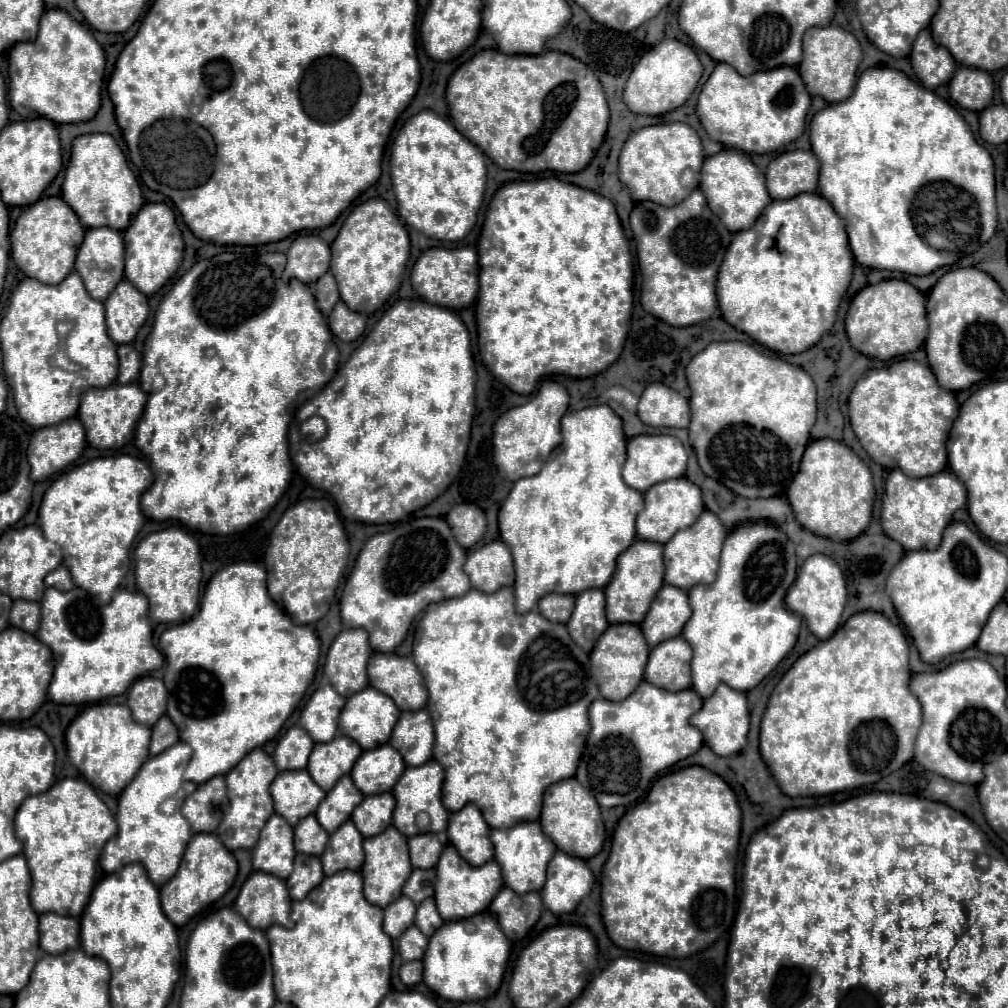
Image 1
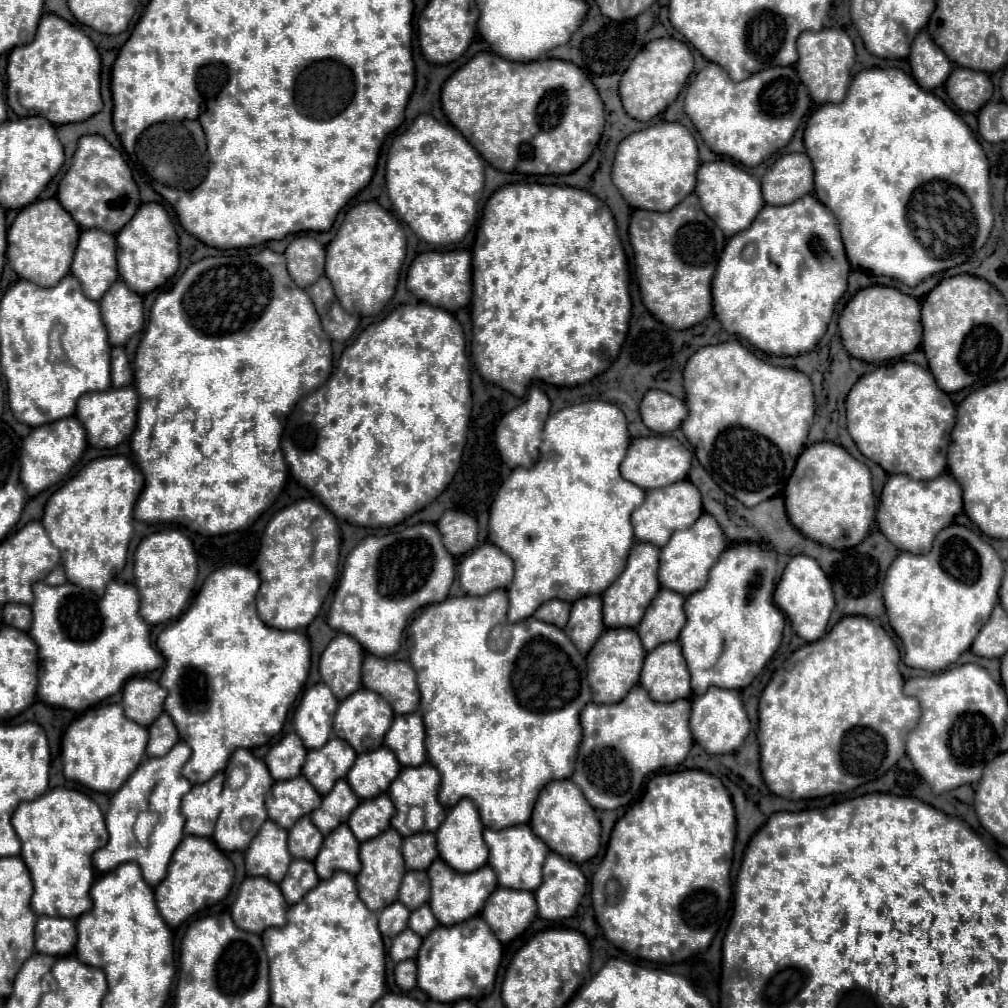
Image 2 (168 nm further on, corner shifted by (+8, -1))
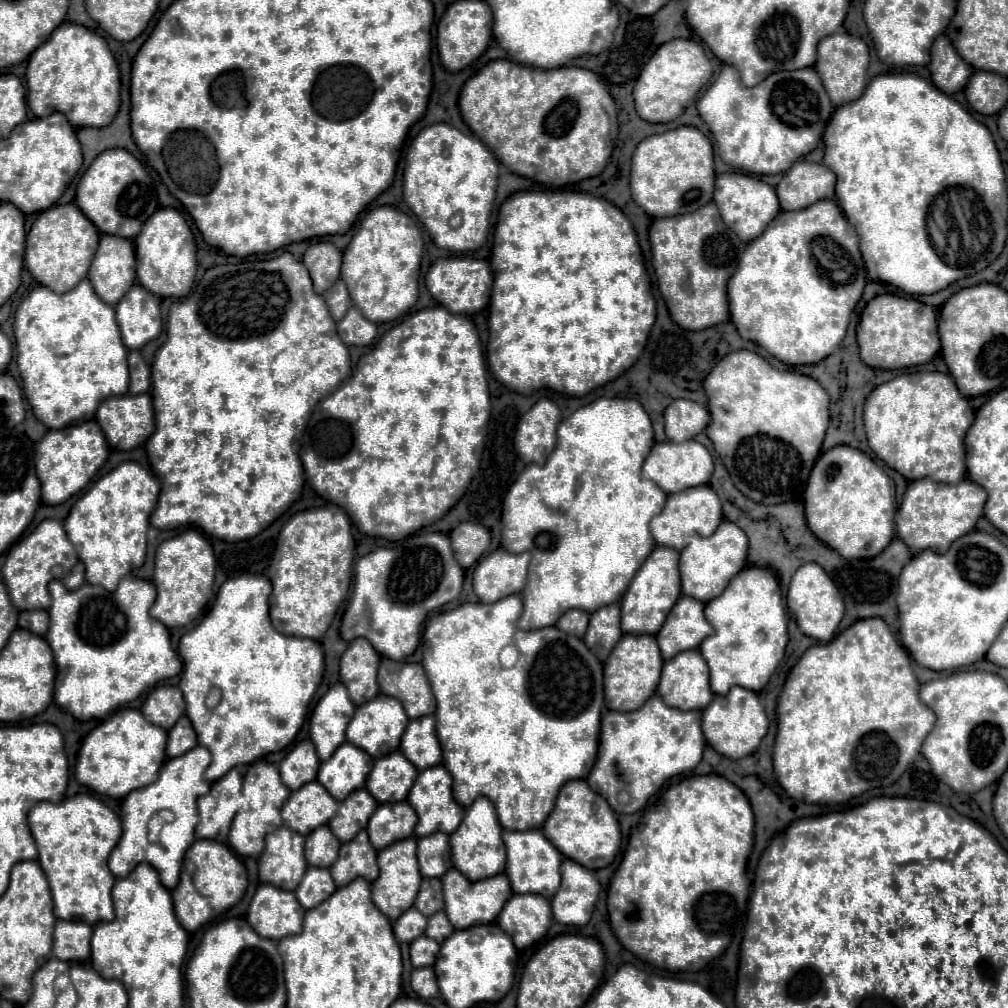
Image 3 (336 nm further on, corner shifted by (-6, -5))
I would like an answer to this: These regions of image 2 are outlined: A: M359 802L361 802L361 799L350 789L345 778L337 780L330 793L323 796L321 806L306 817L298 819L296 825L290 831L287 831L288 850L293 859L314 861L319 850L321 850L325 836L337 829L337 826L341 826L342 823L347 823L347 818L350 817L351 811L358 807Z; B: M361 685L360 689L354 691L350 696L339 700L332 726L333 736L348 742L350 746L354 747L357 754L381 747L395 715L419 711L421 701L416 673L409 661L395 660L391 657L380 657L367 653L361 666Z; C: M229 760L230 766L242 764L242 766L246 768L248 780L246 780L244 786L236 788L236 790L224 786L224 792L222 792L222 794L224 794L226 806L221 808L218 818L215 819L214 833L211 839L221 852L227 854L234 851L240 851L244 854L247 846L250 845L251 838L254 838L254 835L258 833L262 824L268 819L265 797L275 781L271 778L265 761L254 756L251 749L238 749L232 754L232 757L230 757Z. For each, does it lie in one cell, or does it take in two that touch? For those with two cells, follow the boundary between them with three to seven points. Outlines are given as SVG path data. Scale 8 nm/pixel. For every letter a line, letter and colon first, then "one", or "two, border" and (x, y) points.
A: two, border (309, 815), (310, 820), (324, 837)
B: two, border (362, 686), (378, 693), (389, 704), (394, 715)
C: one

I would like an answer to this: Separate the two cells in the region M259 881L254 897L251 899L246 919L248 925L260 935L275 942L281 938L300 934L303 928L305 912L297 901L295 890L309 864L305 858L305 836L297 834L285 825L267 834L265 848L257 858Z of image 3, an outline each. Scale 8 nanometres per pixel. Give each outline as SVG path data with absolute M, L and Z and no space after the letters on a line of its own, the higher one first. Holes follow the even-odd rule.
M280 826L267 834L265 848L257 862L261 883L295 891L309 867L305 858L305 836Z
M261 882L256 886L246 915L248 925L260 937L275 942L300 934L307 909L297 901L295 891L281 890Z

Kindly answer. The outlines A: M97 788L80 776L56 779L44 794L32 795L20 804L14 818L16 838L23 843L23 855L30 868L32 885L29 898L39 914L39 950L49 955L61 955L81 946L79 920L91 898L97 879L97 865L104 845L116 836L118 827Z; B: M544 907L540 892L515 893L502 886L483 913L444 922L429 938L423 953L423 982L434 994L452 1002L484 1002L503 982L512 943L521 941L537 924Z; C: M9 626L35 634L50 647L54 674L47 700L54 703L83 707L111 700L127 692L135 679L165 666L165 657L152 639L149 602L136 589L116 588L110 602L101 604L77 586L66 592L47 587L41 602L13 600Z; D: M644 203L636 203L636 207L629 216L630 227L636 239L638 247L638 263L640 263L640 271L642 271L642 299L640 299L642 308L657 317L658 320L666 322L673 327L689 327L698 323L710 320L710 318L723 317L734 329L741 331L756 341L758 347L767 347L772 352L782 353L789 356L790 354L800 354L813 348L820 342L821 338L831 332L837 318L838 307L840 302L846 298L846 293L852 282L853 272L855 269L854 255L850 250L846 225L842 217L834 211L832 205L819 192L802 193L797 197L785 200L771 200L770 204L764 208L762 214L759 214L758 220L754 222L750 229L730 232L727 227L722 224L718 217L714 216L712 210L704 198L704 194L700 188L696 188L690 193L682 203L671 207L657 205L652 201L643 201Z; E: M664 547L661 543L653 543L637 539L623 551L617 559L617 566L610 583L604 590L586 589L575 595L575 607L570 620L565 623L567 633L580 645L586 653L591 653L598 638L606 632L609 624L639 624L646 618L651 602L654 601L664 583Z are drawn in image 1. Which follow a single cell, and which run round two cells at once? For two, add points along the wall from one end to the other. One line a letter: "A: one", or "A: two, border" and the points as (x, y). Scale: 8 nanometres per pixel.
A: two, border (39, 914), (51, 911), (75, 916), (79, 919)
B: two, border (489, 910), (500, 927), (511, 943)
C: two, border (40, 602), (40, 620), (35, 633)
D: two, border (734, 233), (725, 249), (715, 278), (715, 297), (719, 313)
E: two, border (604, 590), (604, 611), (608, 624)

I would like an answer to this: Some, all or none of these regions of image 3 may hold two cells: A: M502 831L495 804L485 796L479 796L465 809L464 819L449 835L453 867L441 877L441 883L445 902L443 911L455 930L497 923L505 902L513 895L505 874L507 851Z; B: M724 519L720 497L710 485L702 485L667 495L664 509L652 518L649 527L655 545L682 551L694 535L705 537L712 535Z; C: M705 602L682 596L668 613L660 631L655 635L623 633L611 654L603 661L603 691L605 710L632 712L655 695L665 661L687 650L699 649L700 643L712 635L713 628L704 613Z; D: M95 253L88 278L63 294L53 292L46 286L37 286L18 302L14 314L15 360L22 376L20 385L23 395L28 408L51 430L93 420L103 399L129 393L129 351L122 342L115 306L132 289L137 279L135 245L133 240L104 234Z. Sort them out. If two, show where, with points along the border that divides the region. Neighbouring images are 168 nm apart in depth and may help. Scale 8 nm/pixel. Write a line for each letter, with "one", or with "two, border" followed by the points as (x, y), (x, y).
A: two, border (453, 867), (472, 881), (489, 877), (492, 874), (504, 873)
B: one
C: two, border (655, 635), (660, 655), (665, 660)
D: two, border (88, 277), (95, 293), (114, 307)

